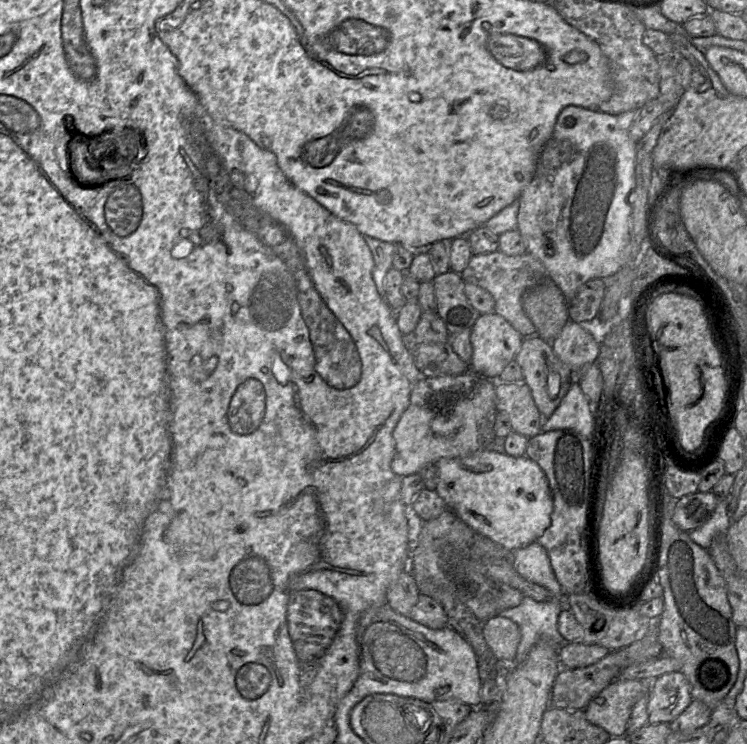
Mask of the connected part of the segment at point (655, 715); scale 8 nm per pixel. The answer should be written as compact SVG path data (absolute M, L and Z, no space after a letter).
M680 672L663 674L651 682L648 724L669 724L692 702L690 683Z

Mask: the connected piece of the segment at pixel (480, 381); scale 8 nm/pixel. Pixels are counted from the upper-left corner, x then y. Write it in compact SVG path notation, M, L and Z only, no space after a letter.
M473 371L454 376L422 376L410 394L409 405L393 430L396 455L391 463L392 471L400 477L418 474L428 464L442 458L462 458L478 450L484 450L496 437L496 381Z

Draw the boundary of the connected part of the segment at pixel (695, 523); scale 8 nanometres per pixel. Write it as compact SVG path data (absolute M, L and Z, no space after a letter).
M696 492L677 499L673 512L673 522L685 532L704 525L718 503L718 497L711 492Z

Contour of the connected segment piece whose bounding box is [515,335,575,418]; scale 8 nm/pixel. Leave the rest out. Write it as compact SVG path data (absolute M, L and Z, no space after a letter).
M538 335L523 339L515 360L522 368L524 382L530 388L539 412L544 418L549 418L575 381L575 373L558 358L551 343Z

